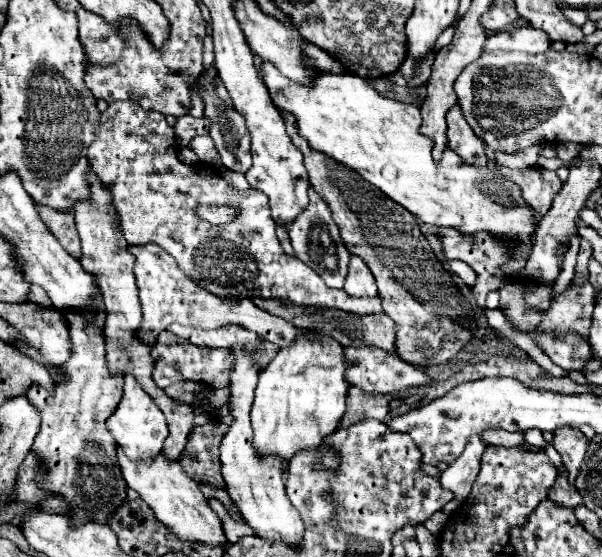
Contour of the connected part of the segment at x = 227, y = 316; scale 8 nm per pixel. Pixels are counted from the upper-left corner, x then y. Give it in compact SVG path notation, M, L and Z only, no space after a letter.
M156 244L130 246L130 252L136 256L134 276L136 276L136 284L138 284L138 292L140 292L138 298L140 298L142 312L144 312L140 338L148 344L154 344L156 336L160 332L164 332L174 322L178 322L182 326L202 328L202 330L214 330L220 326L236 324L236 326L242 326L242 328L248 328L256 334L260 334L264 340L268 340L280 348L292 344L292 340L296 340L296 336L306 334L302 328L292 326L284 318L278 318L274 314L268 314L266 310L260 310L250 300L220 300L218 296L212 296L212 292L204 292L204 288L200 288L194 280L190 280L178 268L176 260L172 260L172 256L168 256L168 252L164 252Z

